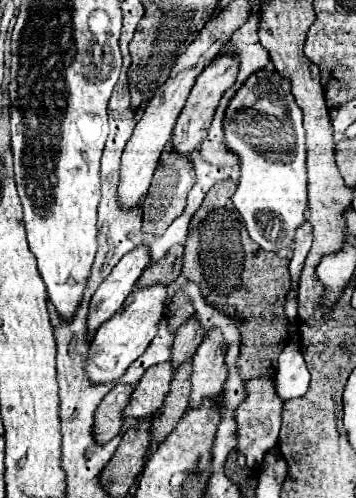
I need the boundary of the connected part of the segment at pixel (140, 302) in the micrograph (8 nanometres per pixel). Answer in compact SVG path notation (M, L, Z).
M153 284L147 288L135 288L123 302L123 306L105 322L99 326L97 334L93 336L89 358L87 358L87 376L91 376L93 382L113 382L119 380L131 362L135 362L149 342L155 338L159 330L159 322L165 316L167 308L167 286Z

